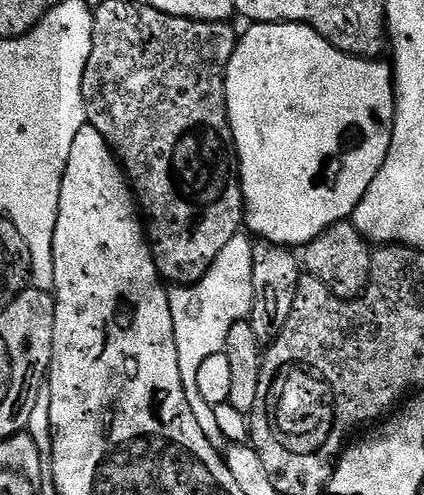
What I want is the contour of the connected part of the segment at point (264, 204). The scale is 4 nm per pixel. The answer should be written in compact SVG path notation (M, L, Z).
M252 23L247 28L245 33L239 34L236 50L226 71L226 103L228 104L232 138L236 144L236 155L240 166L240 186L244 192L246 229L249 234L255 235L261 242L270 245L303 247L318 235L322 235L322 231L326 231L331 225L351 218L358 203L366 195L370 183L374 183L374 175L378 175L382 163L386 163L386 155L390 151L390 143L394 135L394 119L396 118L396 83L392 66L384 59L352 57L348 53L338 51L329 41L322 39L322 35L318 35L318 31L314 31L309 25Z

